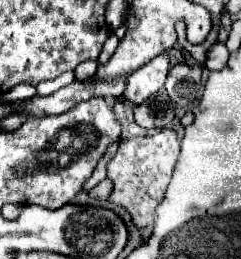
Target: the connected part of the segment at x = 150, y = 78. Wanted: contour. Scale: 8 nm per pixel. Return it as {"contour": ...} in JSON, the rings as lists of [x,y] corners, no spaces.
{"contour":[[[166,53],[154,57],[150,63],[146,63],[144,67],[140,67],[128,77],[124,97],[134,105],[140,105],[164,85],[168,69],[170,69],[170,59]]]}

